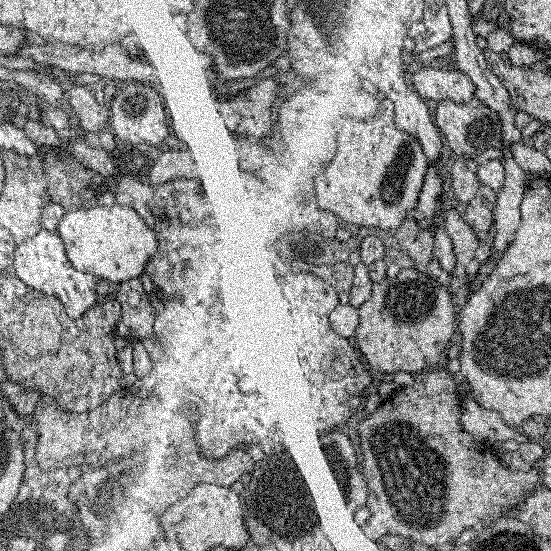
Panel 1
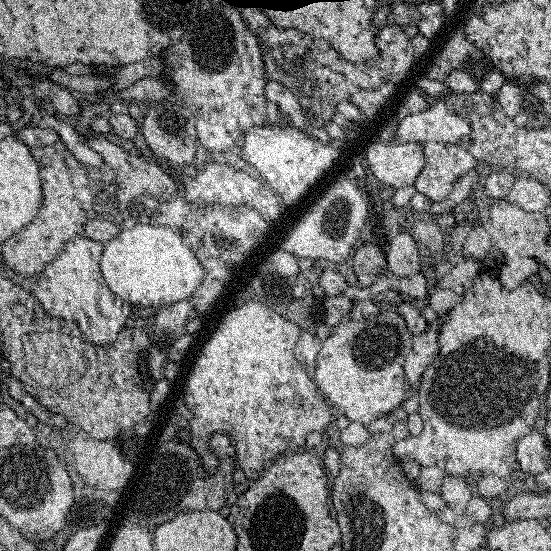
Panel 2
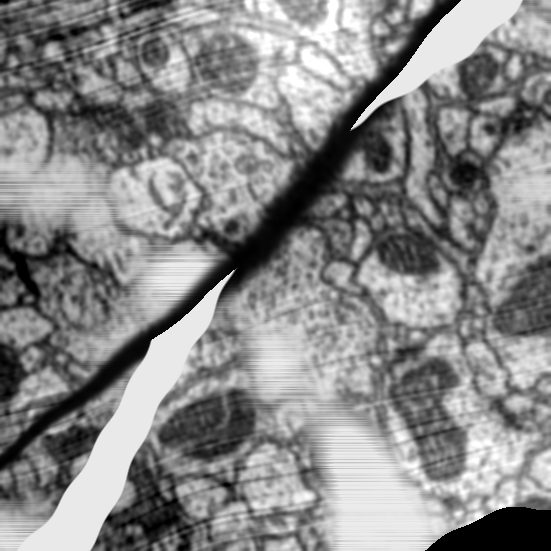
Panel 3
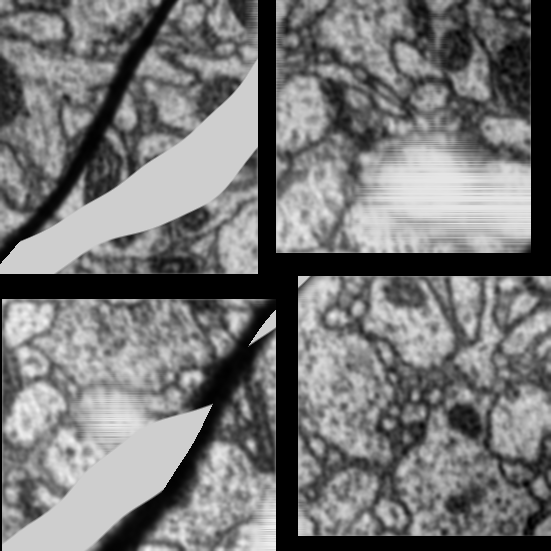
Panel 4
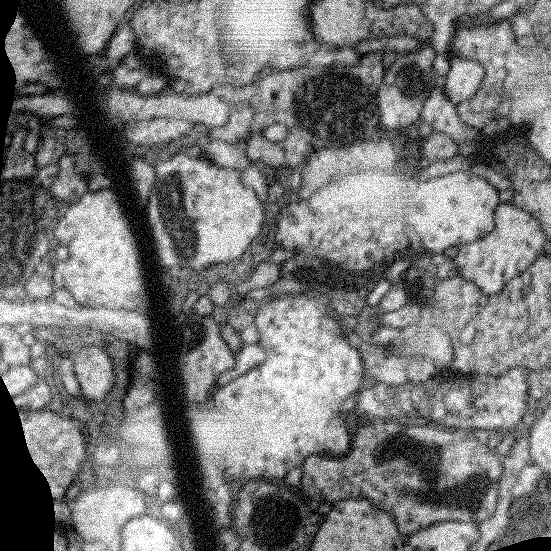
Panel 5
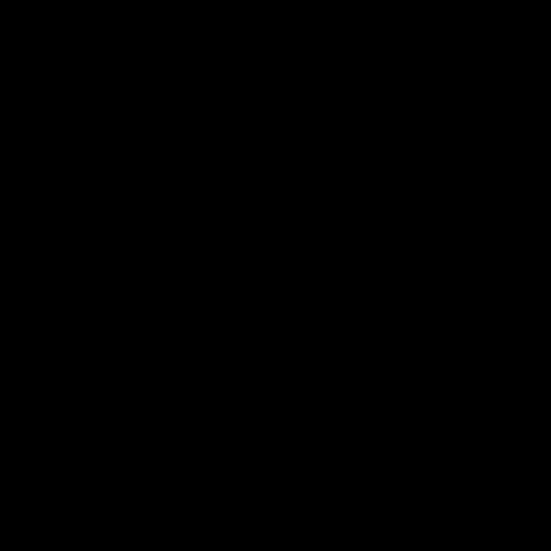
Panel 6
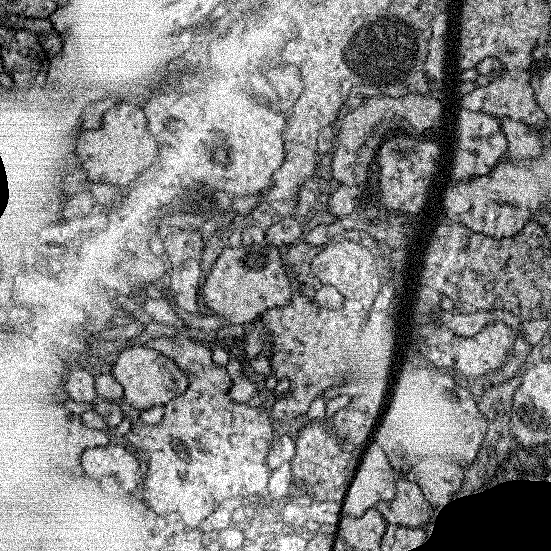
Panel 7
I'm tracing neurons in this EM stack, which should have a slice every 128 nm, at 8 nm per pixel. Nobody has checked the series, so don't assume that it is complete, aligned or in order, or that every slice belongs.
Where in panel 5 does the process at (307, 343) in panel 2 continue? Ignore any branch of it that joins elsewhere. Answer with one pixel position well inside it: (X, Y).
(250, 356)

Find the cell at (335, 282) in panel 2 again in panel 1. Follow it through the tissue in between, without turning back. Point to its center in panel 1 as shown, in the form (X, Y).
(371, 249)

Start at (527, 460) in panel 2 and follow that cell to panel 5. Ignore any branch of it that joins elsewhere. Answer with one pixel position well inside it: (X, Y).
(92, 364)

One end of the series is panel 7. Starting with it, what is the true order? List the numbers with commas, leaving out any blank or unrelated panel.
7, 4, 5, 3, 1, 2

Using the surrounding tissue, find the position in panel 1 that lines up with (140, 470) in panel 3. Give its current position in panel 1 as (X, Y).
(51, 533)

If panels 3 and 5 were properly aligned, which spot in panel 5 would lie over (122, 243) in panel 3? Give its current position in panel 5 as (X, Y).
(485, 252)

